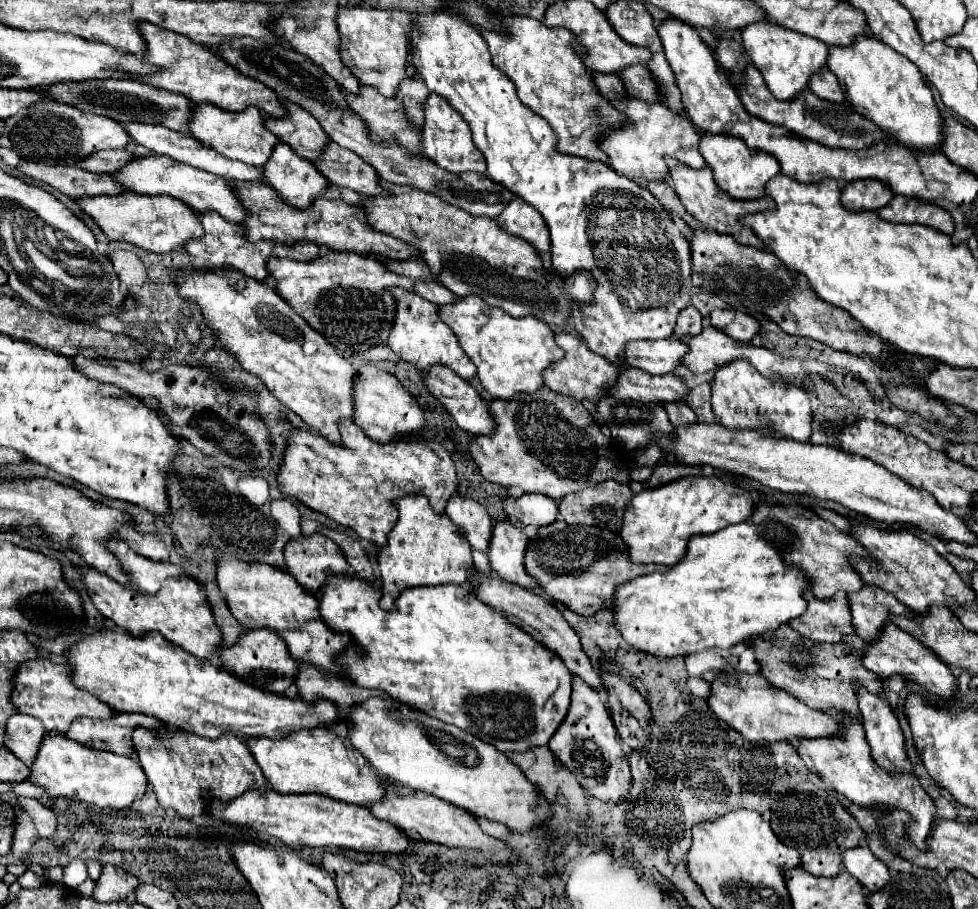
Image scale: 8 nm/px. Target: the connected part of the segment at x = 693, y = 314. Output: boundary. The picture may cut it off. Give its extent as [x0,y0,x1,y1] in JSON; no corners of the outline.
[674,306,702,338]

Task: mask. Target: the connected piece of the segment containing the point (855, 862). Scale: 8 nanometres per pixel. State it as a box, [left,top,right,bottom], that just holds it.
[844,846,890,892]

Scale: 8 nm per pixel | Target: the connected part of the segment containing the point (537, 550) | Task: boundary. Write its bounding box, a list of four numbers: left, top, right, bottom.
[526,520,668,616]

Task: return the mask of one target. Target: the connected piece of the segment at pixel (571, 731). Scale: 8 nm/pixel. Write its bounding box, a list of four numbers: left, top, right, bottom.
[548,678,632,804]

